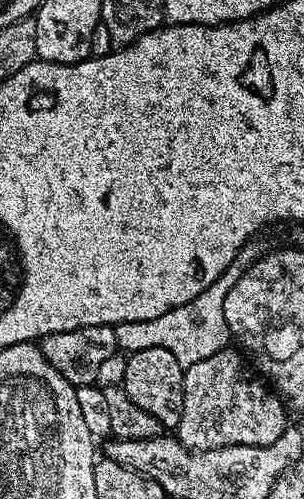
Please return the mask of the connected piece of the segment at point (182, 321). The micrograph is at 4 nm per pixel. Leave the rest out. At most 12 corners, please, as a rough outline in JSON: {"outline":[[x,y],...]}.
{"outline":[[236,255],[194,301],[112,332],[124,353],[166,349],[185,368],[230,343],[226,295],[252,262]]}

